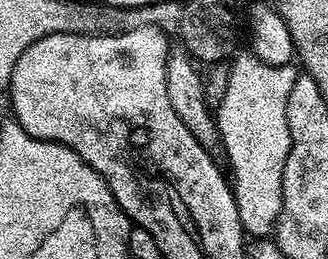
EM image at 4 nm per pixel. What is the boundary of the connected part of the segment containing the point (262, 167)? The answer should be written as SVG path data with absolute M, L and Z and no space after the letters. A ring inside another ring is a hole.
M246 51L230 62L228 71L228 87L225 97L217 108L217 128L222 148L227 148L227 161L231 164L229 177L233 182L233 192L239 218L243 224L243 232L248 238L270 238L275 232L275 224L279 222L279 212L283 196L281 195L281 179L285 171L285 159L289 155L291 136L287 122L287 104L289 91L293 91L293 83L297 76L294 64L270 65L251 51Z

